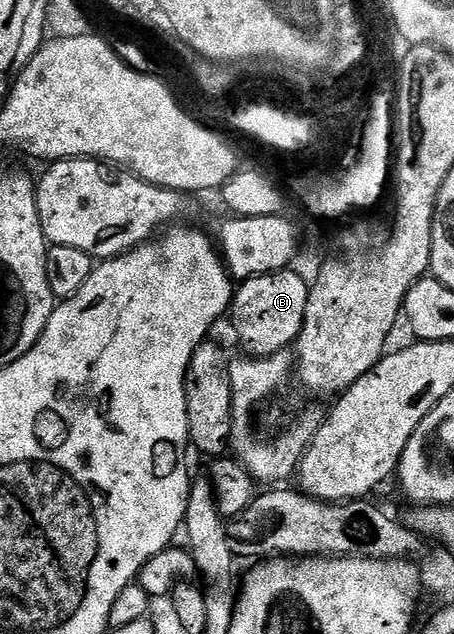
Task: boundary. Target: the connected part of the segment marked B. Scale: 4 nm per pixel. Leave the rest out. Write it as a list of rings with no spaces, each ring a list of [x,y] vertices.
[[[288,268],[238,283],[231,299],[229,319],[235,325],[235,334],[248,355],[267,358],[271,354],[284,353],[299,337],[305,320],[309,282],[293,271]]]

